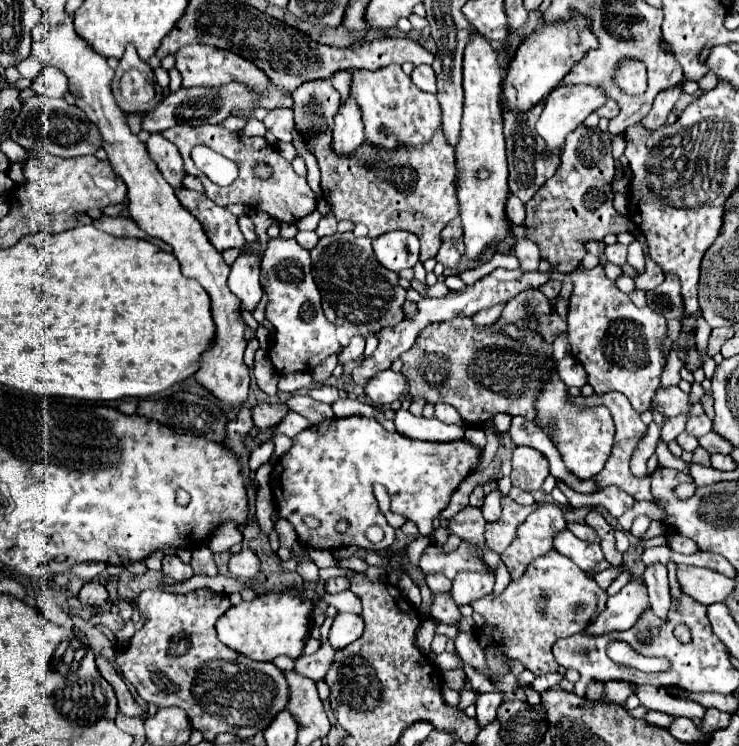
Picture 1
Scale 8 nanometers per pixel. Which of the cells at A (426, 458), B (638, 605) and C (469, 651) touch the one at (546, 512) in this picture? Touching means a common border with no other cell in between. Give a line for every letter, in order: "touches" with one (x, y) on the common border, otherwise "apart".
A: apart
B: apart
C: apart

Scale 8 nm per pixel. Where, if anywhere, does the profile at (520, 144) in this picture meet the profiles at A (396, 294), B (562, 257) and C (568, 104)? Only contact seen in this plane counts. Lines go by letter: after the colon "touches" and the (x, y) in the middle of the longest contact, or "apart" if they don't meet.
A: apart
B: touches (548, 178)
C: touches (540, 135)

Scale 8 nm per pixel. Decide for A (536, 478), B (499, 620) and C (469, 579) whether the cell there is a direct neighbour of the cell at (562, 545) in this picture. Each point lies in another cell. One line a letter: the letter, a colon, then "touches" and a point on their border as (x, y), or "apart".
A: apart
B: touches (571, 560)
C: apart

